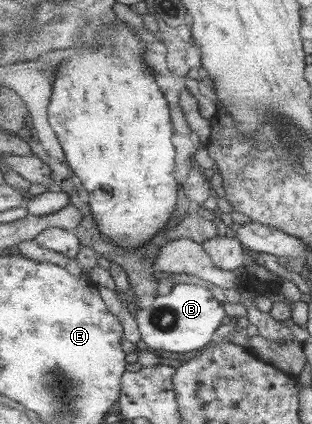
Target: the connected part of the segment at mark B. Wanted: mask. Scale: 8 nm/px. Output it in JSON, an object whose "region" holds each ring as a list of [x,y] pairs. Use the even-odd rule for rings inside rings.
{"region":[[[184,283],[176,284],[171,294],[157,296],[151,307],[140,309],[136,315],[142,332],[143,347],[153,352],[166,350],[177,354],[193,353],[208,346],[225,316],[225,306],[215,299],[209,288]]]}

